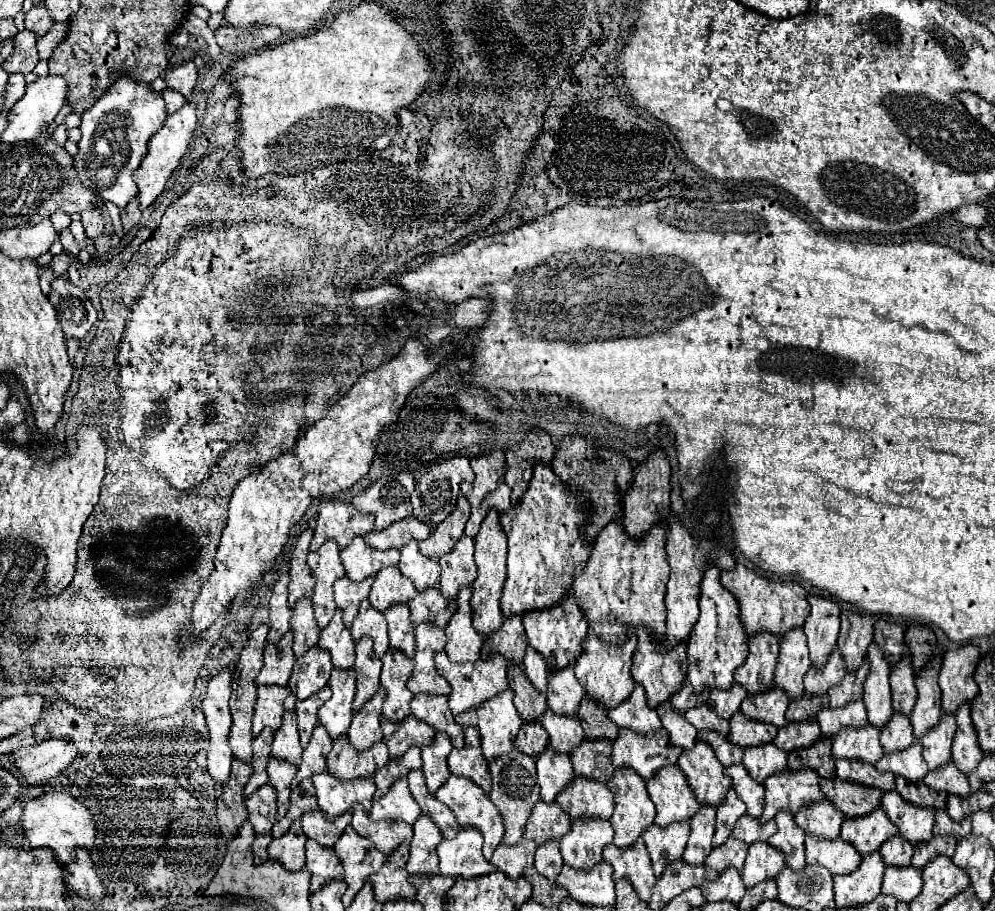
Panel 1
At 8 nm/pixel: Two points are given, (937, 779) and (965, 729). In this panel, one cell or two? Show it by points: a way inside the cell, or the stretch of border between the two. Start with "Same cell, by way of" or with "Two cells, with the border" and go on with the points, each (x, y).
Two cells, with the border (952, 759), (954, 765), (957, 766), (957, 768), (961, 770), (962, 773), (968, 775)

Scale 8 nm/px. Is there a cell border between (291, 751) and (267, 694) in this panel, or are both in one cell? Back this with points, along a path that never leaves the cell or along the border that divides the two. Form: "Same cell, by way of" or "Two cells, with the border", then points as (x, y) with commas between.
Two cells, with the border (275, 731), (277, 731), (281, 727), (283, 714), (288, 709), (294, 709)

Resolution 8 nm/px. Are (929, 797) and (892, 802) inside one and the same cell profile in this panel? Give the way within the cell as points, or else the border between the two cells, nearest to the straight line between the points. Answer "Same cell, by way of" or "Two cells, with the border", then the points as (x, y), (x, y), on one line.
Two cells, with the border (895, 789), (899, 794), (901, 794), (901, 796), (907, 802), (910, 802), (911, 804), (922, 807), (933, 807), (934, 809), (936, 809)

